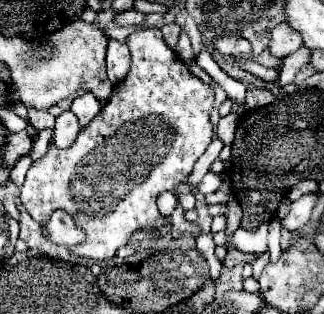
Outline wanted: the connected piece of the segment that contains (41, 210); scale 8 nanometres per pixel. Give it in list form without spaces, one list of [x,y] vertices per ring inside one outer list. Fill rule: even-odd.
[[[153,27],[135,31],[127,39],[127,47],[131,51],[131,69],[127,77],[115,85],[107,105],[91,121],[91,127],[81,129],[77,141],[67,151],[59,151],[51,145],[47,155],[35,161],[27,171],[19,195],[27,213],[41,225],[47,223],[57,209],[77,215],[77,223],[87,233],[87,239],[83,245],[73,247],[73,251],[95,261],[115,257],[119,247],[123,247],[137,229],[159,227],[165,223],[155,205],[157,195],[181,183],[213,141],[213,127],[209,121],[213,87],[195,77],[179,55],[165,45],[161,29]]]

